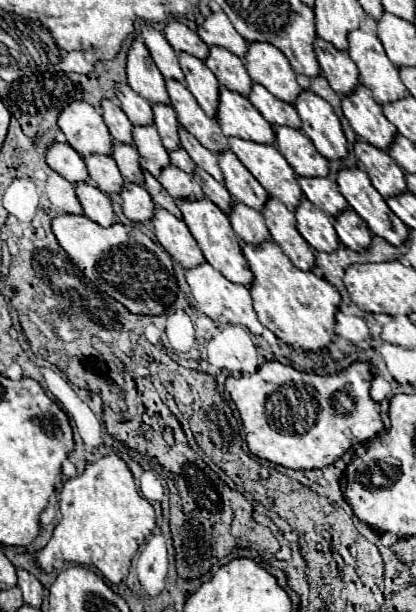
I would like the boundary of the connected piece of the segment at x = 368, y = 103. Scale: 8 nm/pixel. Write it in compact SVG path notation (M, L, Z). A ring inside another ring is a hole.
M358 83L350 95L342 97L342 111L356 135L378 149L388 149L396 127L384 117L382 107L372 99L370 89Z

